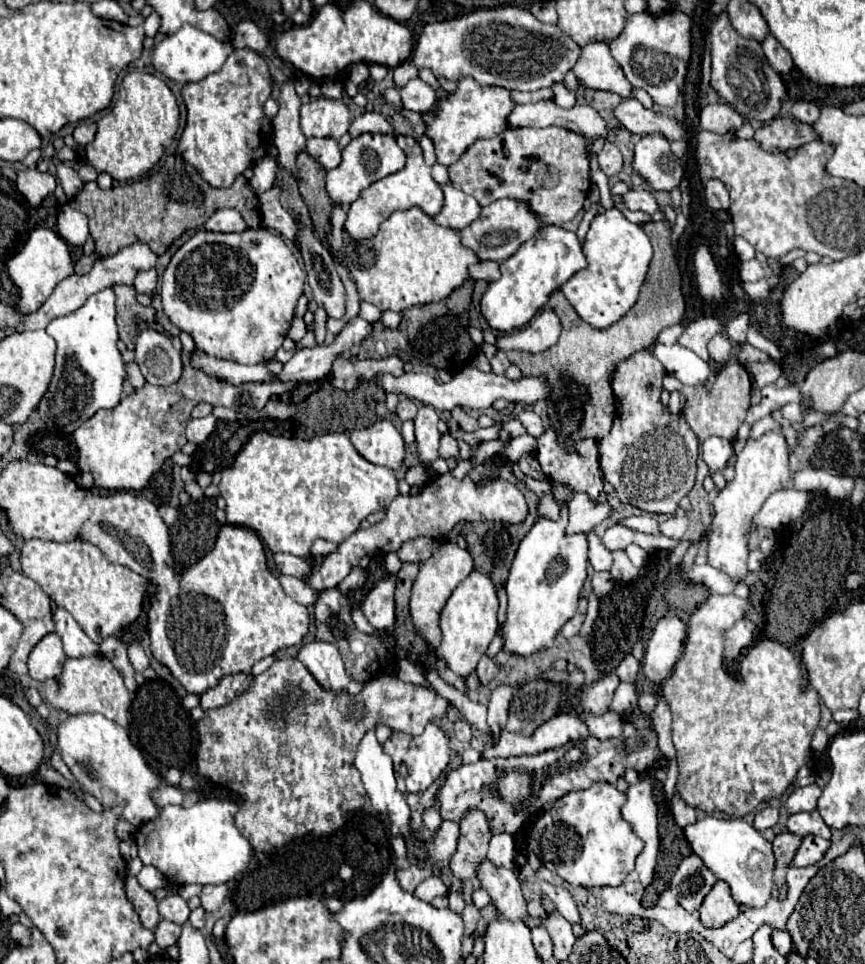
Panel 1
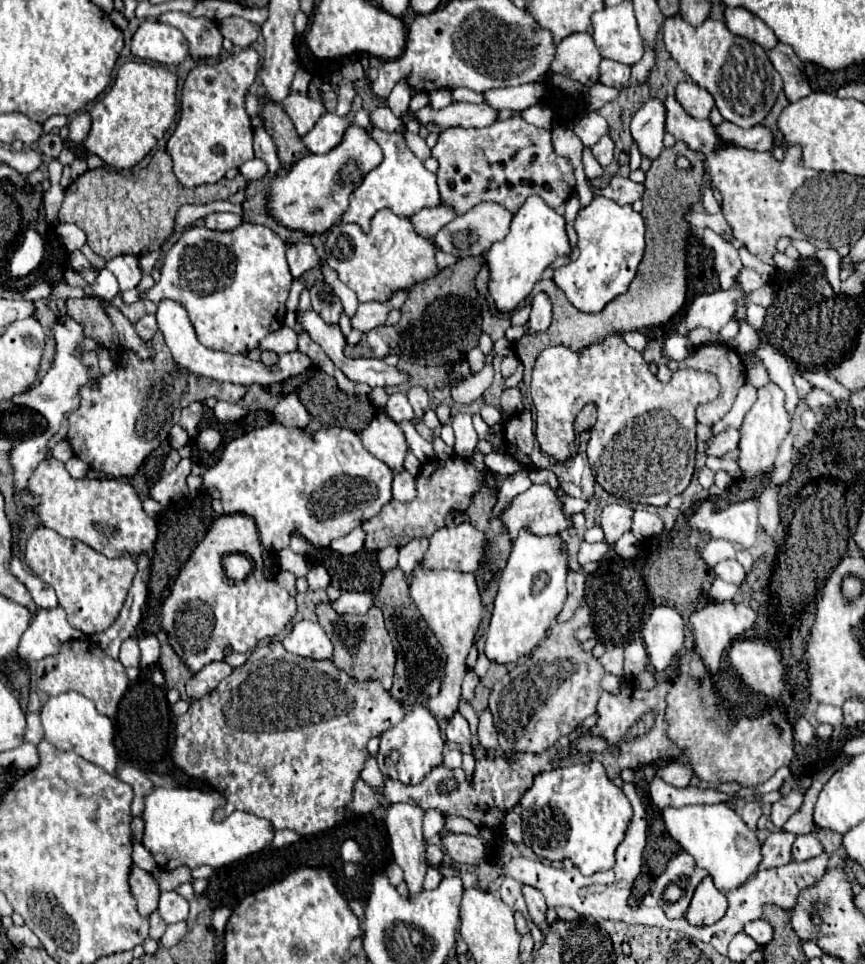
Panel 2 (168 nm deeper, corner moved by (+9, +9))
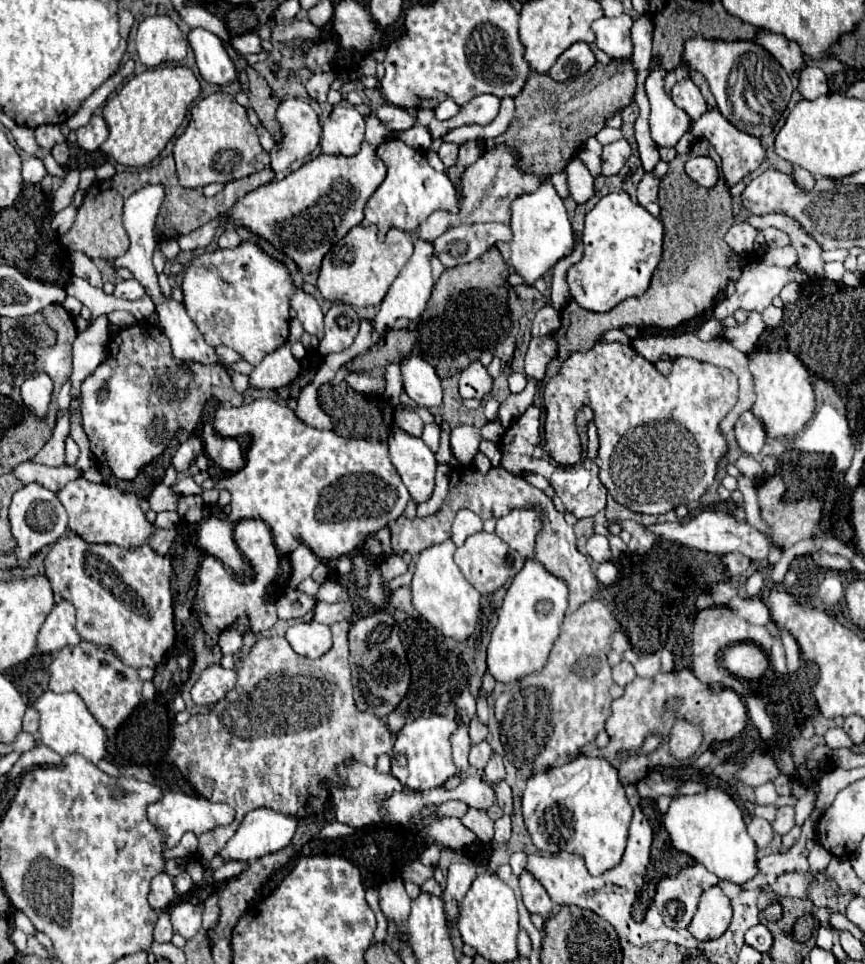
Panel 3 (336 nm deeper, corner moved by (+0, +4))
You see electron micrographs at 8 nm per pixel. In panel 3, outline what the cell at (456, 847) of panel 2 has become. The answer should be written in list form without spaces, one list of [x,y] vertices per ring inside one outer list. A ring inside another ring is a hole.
[[[457,817],[433,819],[427,827],[427,835],[433,837],[433,841],[437,841],[439,845],[449,847],[449,849],[463,849],[471,845],[473,841],[477,841],[475,833],[469,831],[463,823],[459,823]]]

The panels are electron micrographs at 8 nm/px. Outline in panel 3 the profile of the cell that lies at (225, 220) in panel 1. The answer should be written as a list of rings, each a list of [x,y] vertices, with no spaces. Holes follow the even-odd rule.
[[[229,227],[229,229],[225,229],[221,235],[219,235],[219,239],[217,239],[217,245],[221,247],[221,249],[229,249],[229,247],[237,247],[241,241],[239,241],[239,235],[237,235],[237,231],[233,229],[233,227]]]

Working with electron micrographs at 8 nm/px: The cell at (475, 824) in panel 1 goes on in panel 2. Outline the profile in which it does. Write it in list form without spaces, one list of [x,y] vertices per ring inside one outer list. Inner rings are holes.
[[[428,844],[426,846],[426,858],[428,858],[428,866],[438,866],[444,860],[444,852],[442,852],[442,848]]]

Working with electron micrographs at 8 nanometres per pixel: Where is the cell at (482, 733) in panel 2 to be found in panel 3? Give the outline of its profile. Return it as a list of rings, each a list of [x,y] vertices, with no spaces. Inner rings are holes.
[[[493,755],[491,761],[487,763],[485,767],[485,773],[483,773],[483,781],[495,789],[495,783],[499,783],[501,779],[505,779],[505,767],[503,767],[503,759],[499,755]]]

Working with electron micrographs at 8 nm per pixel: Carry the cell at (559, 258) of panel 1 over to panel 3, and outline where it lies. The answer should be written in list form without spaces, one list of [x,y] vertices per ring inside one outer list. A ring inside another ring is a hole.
[[[545,181],[533,193],[523,193],[511,203],[511,241],[497,243],[499,251],[507,259],[513,271],[517,271],[527,285],[533,285],[539,277],[543,277],[553,265],[571,255],[573,251],[573,229],[563,205],[563,199],[555,191],[553,183]]]

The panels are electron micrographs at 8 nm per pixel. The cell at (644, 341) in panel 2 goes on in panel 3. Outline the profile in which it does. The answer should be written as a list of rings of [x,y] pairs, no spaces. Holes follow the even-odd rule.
[[[609,329],[609,331],[603,331],[603,333],[601,333],[601,339],[607,341],[607,343],[613,343],[613,341],[623,343],[623,345],[629,345],[629,343],[631,343],[631,339],[629,339],[621,329]]]

